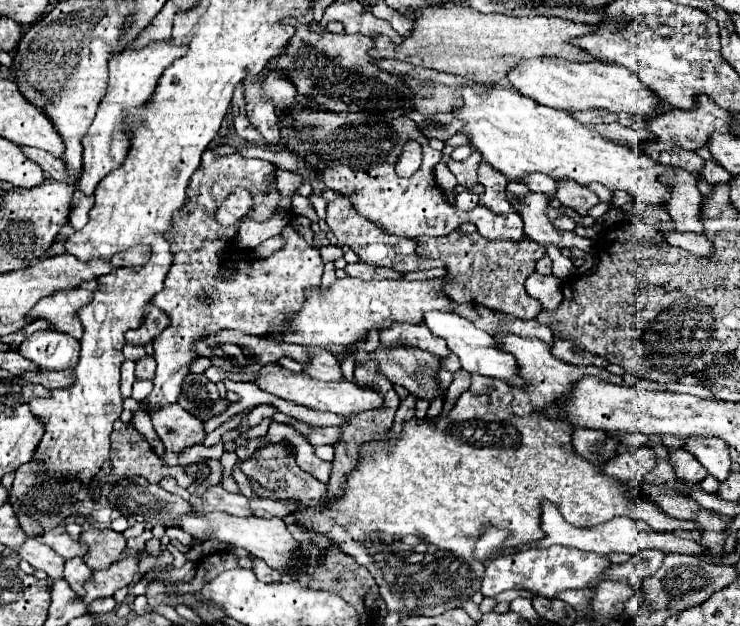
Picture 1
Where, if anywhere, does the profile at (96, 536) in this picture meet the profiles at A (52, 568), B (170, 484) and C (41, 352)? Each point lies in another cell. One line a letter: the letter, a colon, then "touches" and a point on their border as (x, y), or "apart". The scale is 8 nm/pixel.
A: apart
B: apart
C: apart

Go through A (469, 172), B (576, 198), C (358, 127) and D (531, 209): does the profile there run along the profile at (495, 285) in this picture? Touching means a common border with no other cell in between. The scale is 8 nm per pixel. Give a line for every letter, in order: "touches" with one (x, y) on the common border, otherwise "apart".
A: apart
B: apart
C: touches (498, 240)
D: touches (533, 241)

